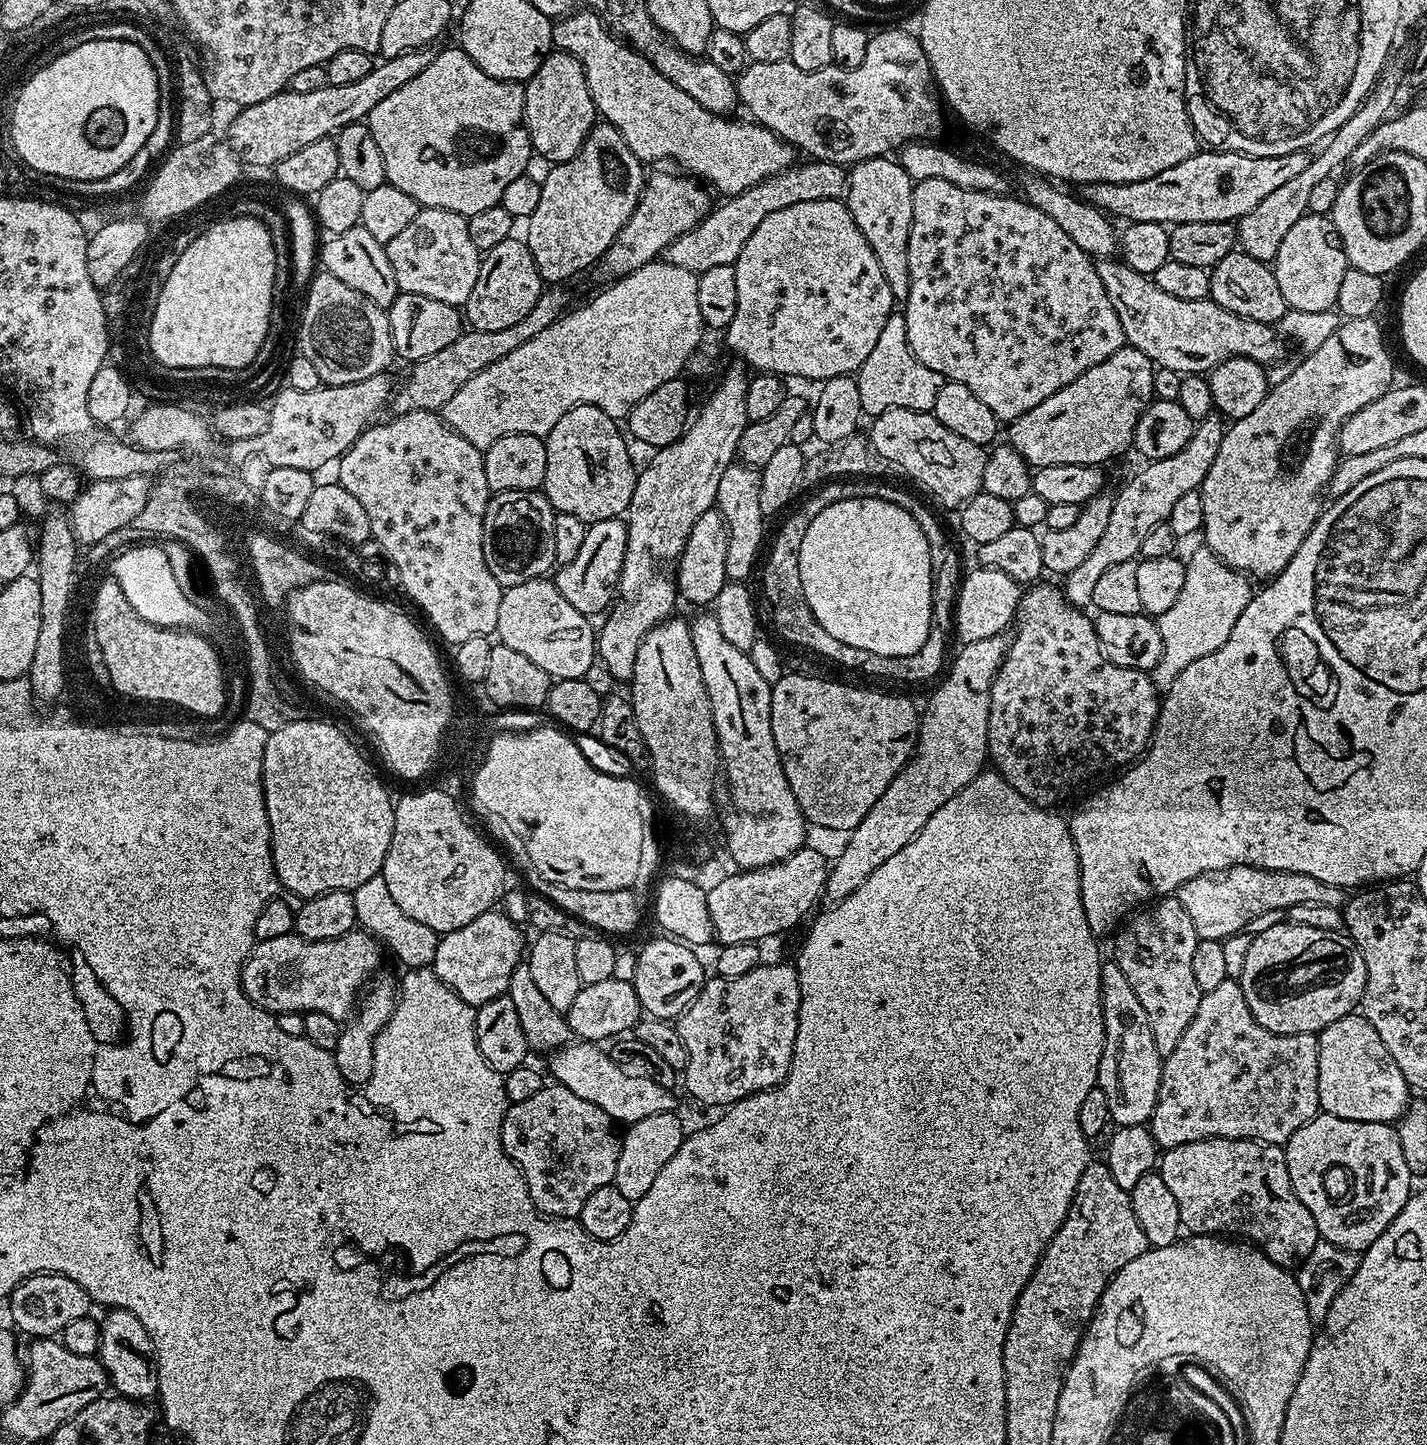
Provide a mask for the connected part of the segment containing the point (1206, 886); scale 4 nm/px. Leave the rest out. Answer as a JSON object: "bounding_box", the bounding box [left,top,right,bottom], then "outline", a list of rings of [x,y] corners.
{"bounding_box":[1174,866,1350,942],"outline":[[[1234,866],[1225,872],[1207,872],[1198,878],[1190,878],[1190,882],[1176,889],[1174,899],[1182,902],[1182,910],[1186,910],[1197,940],[1228,942],[1231,936],[1238,935],[1253,920],[1270,910],[1287,913],[1290,906],[1303,906],[1306,902],[1343,909],[1350,899],[1350,892],[1346,888],[1330,886],[1330,882],[1318,882],[1318,878],[1310,878],[1310,874]]]}

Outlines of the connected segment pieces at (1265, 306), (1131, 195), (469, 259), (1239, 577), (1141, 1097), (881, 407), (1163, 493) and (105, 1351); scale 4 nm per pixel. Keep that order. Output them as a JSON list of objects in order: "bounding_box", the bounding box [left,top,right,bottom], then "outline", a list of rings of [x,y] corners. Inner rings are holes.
[{"bounding_box":[1210,250,1289,326],"outline":[[[1243,250],[1226,254],[1222,264],[1216,265],[1211,273],[1210,299],[1218,306],[1230,310],[1248,320],[1276,326],[1289,310],[1286,298],[1278,286],[1275,271],[1265,261],[1254,258]]]},{"bounding_box":[1079,150,1312,226],"outline":[[[1197,150],[1186,162],[1178,162],[1178,166],[1170,166],[1170,170],[1162,170],[1162,174],[1154,174],[1154,178],[1142,178],[1142,182],[1115,184],[1114,182],[1094,182],[1085,184],[1079,189],[1081,200],[1093,204],[1109,217],[1121,216],[1124,222],[1158,222],[1165,226],[1182,222],[1229,222],[1239,221],[1241,216],[1250,214],[1262,198],[1274,194],[1285,182],[1291,182],[1310,164],[1312,156],[1307,151],[1278,154],[1277,156],[1251,156],[1245,152],[1221,152],[1219,150]]]},{"bounding_box":[387,207,482,306],"outline":[[[421,207],[414,222],[407,224],[395,238],[387,244],[390,266],[394,266],[394,278],[401,292],[410,294],[426,294],[426,298],[438,298],[438,302],[462,306],[470,298],[470,290],[474,290],[474,282],[478,282],[478,270],[482,253],[474,246],[468,229],[468,217],[460,216],[450,210]]]},{"bounding_box":[1150,547,1254,690],"outline":[[[1199,547],[1193,550],[1192,557],[1187,557],[1184,566],[1186,582],[1182,585],[1174,606],[1170,606],[1170,610],[1166,610],[1166,614],[1158,618],[1164,660],[1158,662],[1158,666],[1152,669],[1150,675],[1157,689],[1160,690],[1168,689],[1174,682],[1174,678],[1178,678],[1178,674],[1182,674],[1186,666],[1190,666],[1190,662],[1198,662],[1198,658],[1206,658],[1206,654],[1214,654],[1214,650],[1218,650],[1218,646],[1222,646],[1222,642],[1230,638],[1230,630],[1234,630],[1234,622],[1238,622],[1242,610],[1246,610],[1254,595],[1253,581],[1245,573],[1237,572],[1235,568],[1229,568],[1227,564],[1223,564],[1208,547]]]},{"bounding_box":[1096,962,1162,1128],"outline":[[[1104,962],[1100,966],[1100,993],[1102,994],[1102,1022],[1104,1023],[1104,1049],[1102,1050],[1102,1058],[1098,1066],[1098,1078],[1096,1079],[1096,1087],[1101,1088],[1106,1098],[1109,1100],[1109,1114],[1113,1125],[1125,1128],[1126,1126],[1138,1126],[1139,1124],[1147,1125],[1154,1114],[1154,1106],[1158,1098],[1158,1086],[1160,1085],[1160,1065],[1162,1058],[1158,1054],[1158,1046],[1154,1046],[1154,1034],[1150,1034],[1150,1021],[1146,1019],[1146,1010],[1142,1010],[1142,1002],[1138,1002],[1138,997],[1134,995],[1134,989],[1130,986],[1130,982],[1126,979],[1126,974],[1122,974],[1122,970],[1114,962]]]},{"bounding_box":[854,310,945,418],"outline":[[[900,310],[893,311],[892,316],[886,318],[886,326],[882,326],[878,342],[874,342],[874,350],[870,350],[854,379],[858,386],[858,398],[862,398],[862,410],[872,418],[891,408],[931,412],[934,398],[938,398],[938,390],[942,390],[945,381],[944,377],[930,370],[930,366],[922,366],[922,362],[914,358],[906,338],[904,313]]]},{"bounding_box":[1062,414,1226,610],"outline":[[[1213,414],[1199,421],[1193,427],[1190,442],[1178,450],[1178,454],[1170,454],[1170,458],[1161,460],[1149,460],[1143,466],[1137,476],[1132,476],[1120,488],[1120,493],[1112,496],[1112,509],[1110,510],[1110,519],[1106,525],[1106,530],[1102,534],[1102,539],[1096,543],[1094,550],[1090,550],[1089,556],[1078,565],[1078,570],[1070,570],[1067,576],[1062,580],[1062,591],[1064,597],[1072,603],[1074,608],[1081,610],[1087,609],[1094,598],[1094,589],[1100,576],[1110,566],[1118,566],[1118,562],[1130,562],[1139,557],[1142,550],[1142,541],[1157,528],[1158,525],[1165,523],[1170,514],[1170,509],[1184,497],[1185,494],[1197,491],[1200,484],[1206,478],[1210,466],[1214,466],[1214,458],[1218,458],[1218,446],[1222,446],[1222,438],[1226,431],[1226,424],[1219,415]]]},{"bounding_box":[98,1308,159,1400],"outline":[[[121,1308],[109,1309],[100,1325],[100,1350],[98,1359],[107,1370],[109,1383],[117,1395],[124,1399],[148,1400],[159,1391],[159,1376],[153,1342],[145,1326],[134,1314]]]}]

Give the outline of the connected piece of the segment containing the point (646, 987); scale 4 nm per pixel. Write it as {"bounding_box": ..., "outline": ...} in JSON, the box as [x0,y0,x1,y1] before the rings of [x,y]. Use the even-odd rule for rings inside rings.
{"bounding_box":[632,938,706,1022],"outline":[[[675,938],[660,939],[664,940],[652,940],[638,948],[632,985],[641,1009],[648,1016],[672,1022],[693,1004],[704,985],[706,973],[693,947]]]}

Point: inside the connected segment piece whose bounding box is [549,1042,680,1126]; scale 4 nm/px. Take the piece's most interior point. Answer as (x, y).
(591, 1073)

